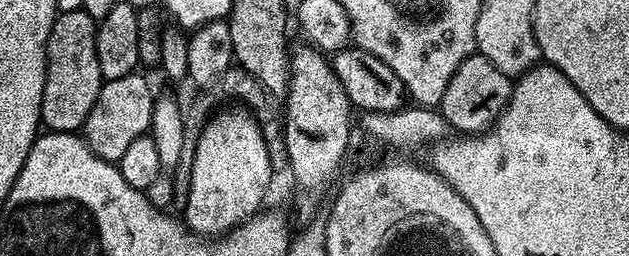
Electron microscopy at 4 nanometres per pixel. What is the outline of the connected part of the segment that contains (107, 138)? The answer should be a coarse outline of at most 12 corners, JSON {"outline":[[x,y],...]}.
{"outline":[[140,73],[107,80],[82,138],[119,164],[149,134],[155,104]]}

